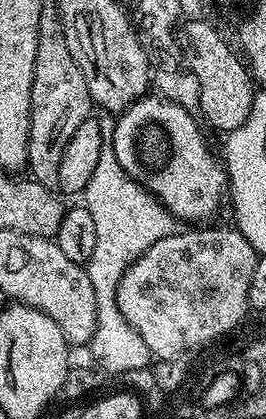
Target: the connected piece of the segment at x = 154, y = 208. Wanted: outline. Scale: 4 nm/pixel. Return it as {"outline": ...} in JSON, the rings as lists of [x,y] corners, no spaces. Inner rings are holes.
{"outline":[[[110,139],[104,143],[104,151],[100,151],[100,163],[86,188],[84,204],[96,222],[96,251],[92,251],[92,259],[84,266],[88,279],[92,279],[92,291],[96,291],[98,311],[98,327],[88,352],[110,373],[134,373],[151,364],[152,354],[148,343],[120,311],[120,279],[130,264],[152,247],[152,243],[160,243],[160,239],[176,232],[176,219],[157,197],[132,180],[124,167],[120,167],[114,154],[114,142]]]}

